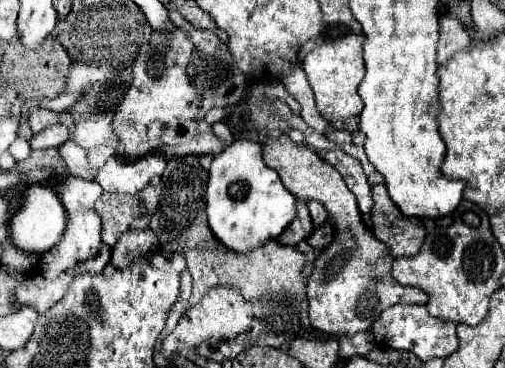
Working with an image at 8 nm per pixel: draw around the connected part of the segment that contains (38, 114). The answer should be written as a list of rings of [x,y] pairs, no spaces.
[[[34,108],[28,118],[32,134],[42,132],[46,126],[52,126],[56,122],[58,122],[58,112],[50,112],[50,110],[42,110],[42,108]]]

